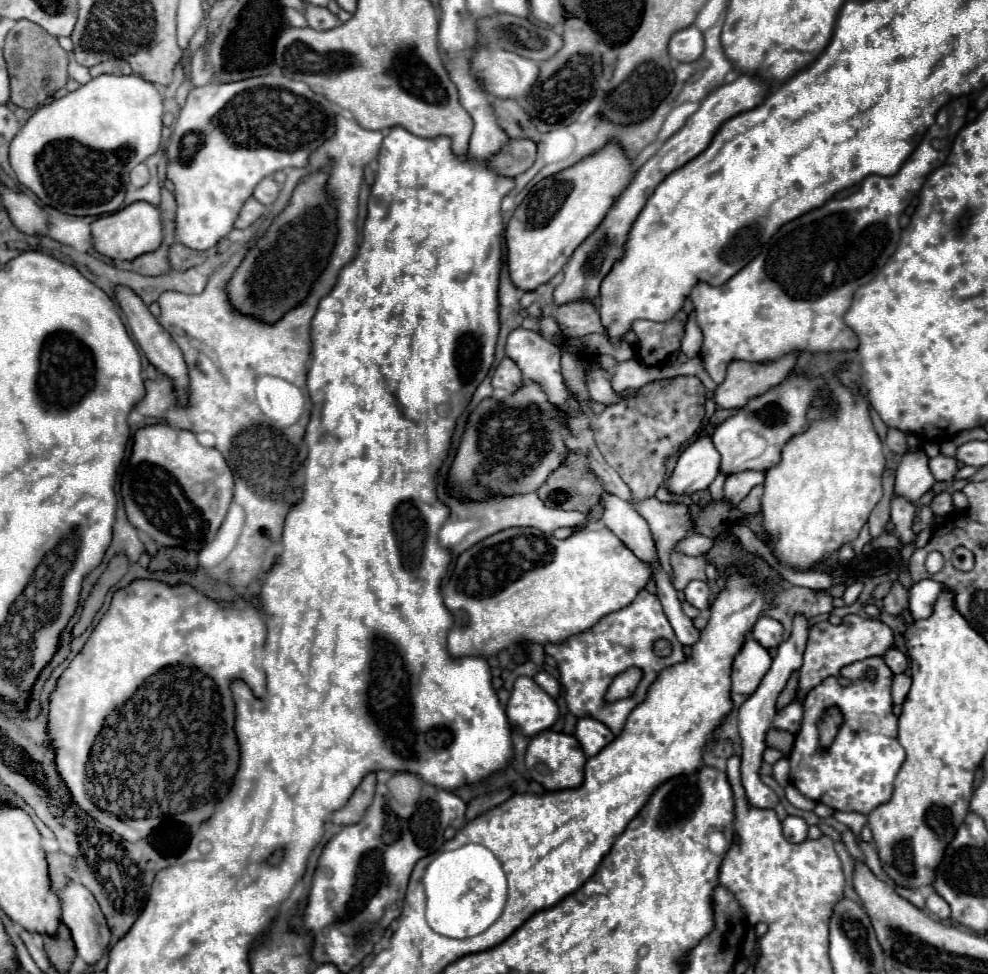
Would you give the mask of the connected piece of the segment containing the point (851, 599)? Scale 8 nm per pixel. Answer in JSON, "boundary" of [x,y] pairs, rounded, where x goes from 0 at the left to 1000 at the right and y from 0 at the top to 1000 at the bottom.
{"boundary":[[[867,597],[861,601],[859,601],[853,611],[853,616],[855,618],[856,622],[860,622],[863,619],[865,619],[872,608],[873,605],[873,599],[870,597]]]}

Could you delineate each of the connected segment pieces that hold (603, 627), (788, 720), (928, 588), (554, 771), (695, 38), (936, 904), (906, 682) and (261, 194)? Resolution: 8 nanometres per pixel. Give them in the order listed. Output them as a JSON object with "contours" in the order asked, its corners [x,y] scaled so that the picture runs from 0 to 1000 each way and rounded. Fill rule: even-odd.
{"contours":[[[[649,606],[635,624],[629,624],[608,634],[600,645],[588,651],[582,651],[580,655],[574,655],[572,659],[566,659],[566,661],[552,661],[550,665],[554,671],[558,671],[564,678],[566,698],[572,704],[572,719],[574,719],[576,731],[582,733],[584,737],[594,737],[594,735],[604,737],[606,741],[612,741],[612,745],[616,745],[620,754],[627,754],[631,749],[637,731],[647,721],[653,719],[655,706],[661,702],[667,690],[675,684],[681,684],[693,678],[691,663],[685,659],[683,649],[671,628],[667,614],[663,610],[657,610],[655,606]],[[667,655],[681,657],[681,671],[677,671],[675,676],[667,676],[661,669],[661,659]],[[637,686],[647,686],[651,690],[651,696],[647,698],[647,704],[643,706],[641,715],[624,721],[614,721],[612,710],[616,702],[624,692]]],[[[801,721],[795,727],[786,729],[786,733],[782,737],[782,747],[805,754],[805,752],[809,752],[811,737],[813,737],[813,725],[809,721]]],[[[932,595],[922,604],[922,630],[926,637],[940,634],[954,602],[946,595]]],[[[552,749],[544,756],[537,758],[535,766],[533,766],[533,774],[531,774],[531,786],[537,795],[537,799],[541,803],[546,803],[552,811],[556,813],[564,813],[564,811],[576,811],[576,809],[584,809],[590,803],[590,789],[592,789],[592,774],[586,766],[586,762],[570,752],[560,752],[560,749]]],[[[703,27],[691,29],[681,35],[677,43],[677,55],[687,64],[701,64],[712,55],[712,35]]],[[[944,916],[940,922],[938,922],[938,934],[942,936],[942,938],[946,938],[948,943],[961,943],[961,938],[963,938],[963,934],[961,934],[961,928],[948,918],[948,916]]],[[[908,692],[904,696],[904,721],[912,725],[920,713],[920,706],[922,706],[922,696],[918,692]]],[[[266,183],[260,193],[256,195],[256,201],[264,207],[264,209],[274,209],[282,199],[282,189],[276,183]]]]}

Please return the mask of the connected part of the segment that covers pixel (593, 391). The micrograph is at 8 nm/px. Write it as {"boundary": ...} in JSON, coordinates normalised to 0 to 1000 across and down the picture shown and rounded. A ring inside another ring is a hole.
{"boundary":[[[602,378],[598,382],[594,382],[594,398],[596,398],[596,407],[604,413],[610,415],[622,415],[629,411],[629,407],[624,407],[616,394],[614,388],[610,388],[612,382],[608,378]]]}

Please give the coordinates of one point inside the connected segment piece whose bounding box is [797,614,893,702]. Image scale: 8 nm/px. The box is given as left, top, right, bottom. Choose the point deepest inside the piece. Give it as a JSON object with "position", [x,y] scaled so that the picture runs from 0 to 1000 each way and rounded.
{"position":[840,664]}

